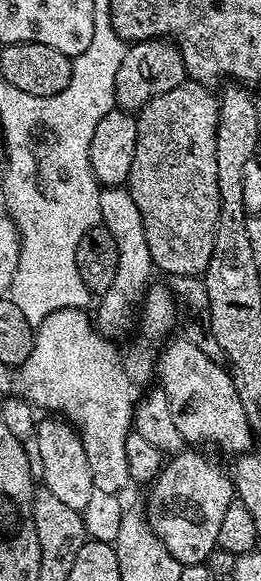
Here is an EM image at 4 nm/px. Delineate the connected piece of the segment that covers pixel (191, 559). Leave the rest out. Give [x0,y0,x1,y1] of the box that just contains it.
[144,451,234,565]

